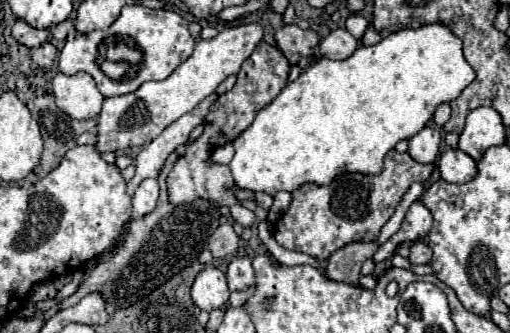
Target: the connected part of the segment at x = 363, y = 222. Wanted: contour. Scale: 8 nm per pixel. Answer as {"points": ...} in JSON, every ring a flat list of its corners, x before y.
{"points":[[391,149,385,155,381,175,345,173,327,187,307,183,293,191,291,207,275,223,275,241,289,251,307,253,315,259,329,259,331,253,349,243,377,241,381,227,391,219,411,183,429,179,433,169,433,163,423,165,417,163,409,153,397,153]]}

